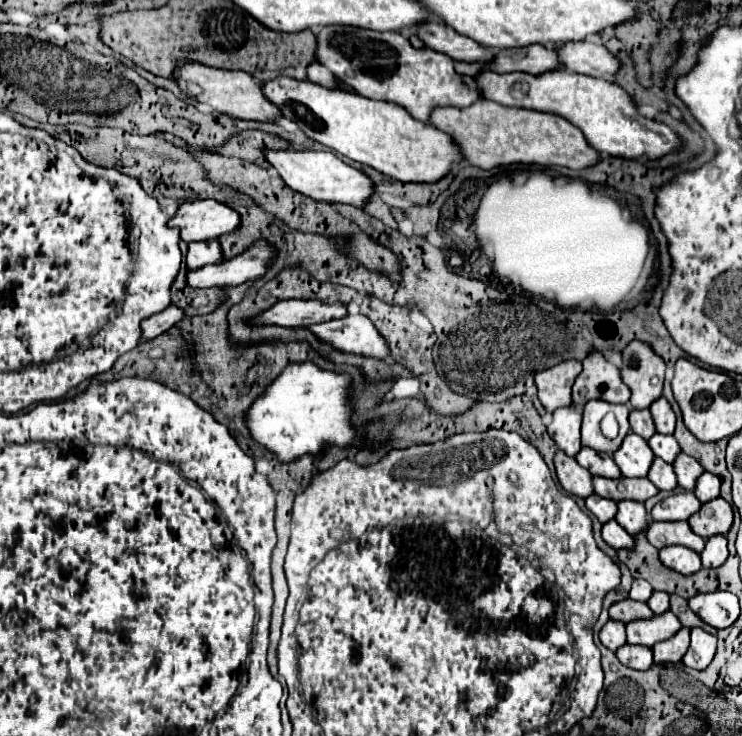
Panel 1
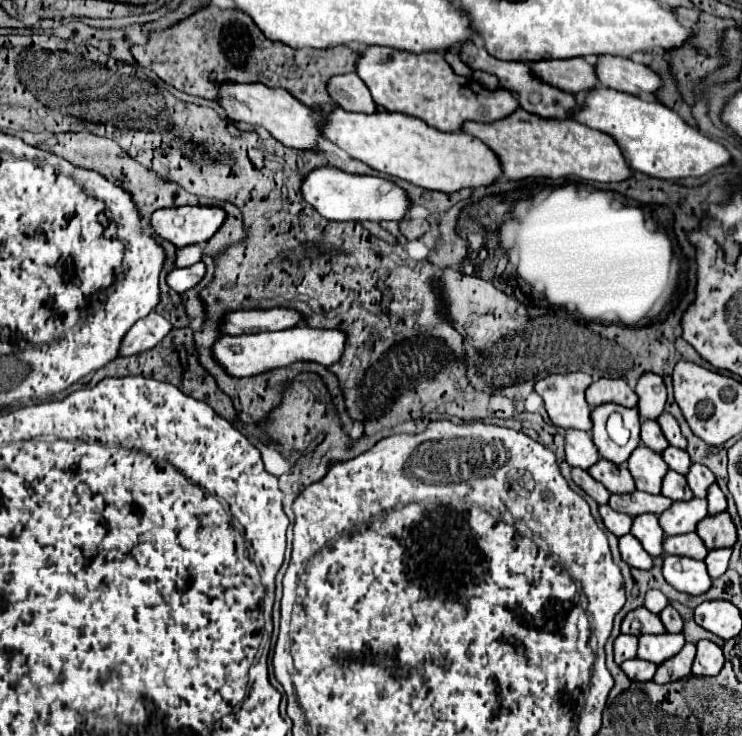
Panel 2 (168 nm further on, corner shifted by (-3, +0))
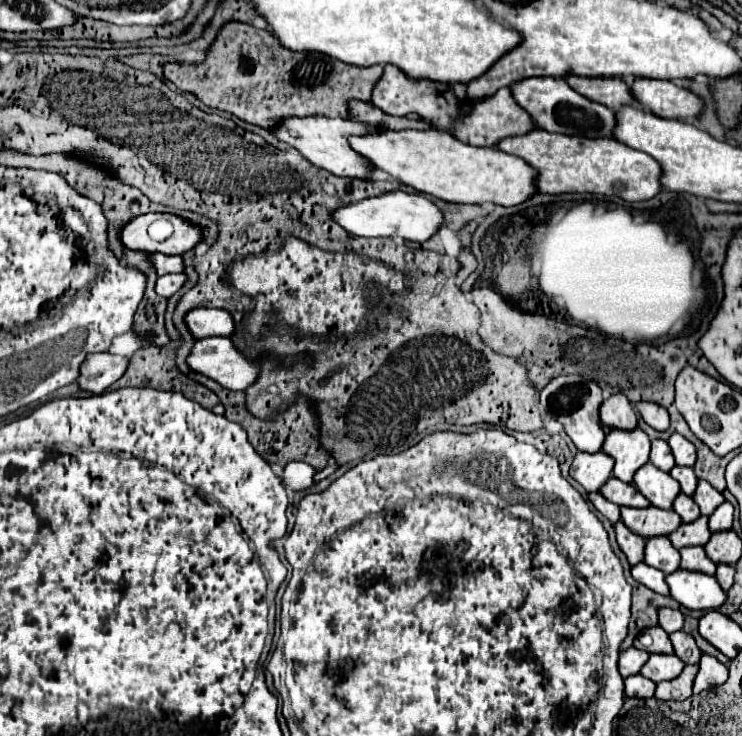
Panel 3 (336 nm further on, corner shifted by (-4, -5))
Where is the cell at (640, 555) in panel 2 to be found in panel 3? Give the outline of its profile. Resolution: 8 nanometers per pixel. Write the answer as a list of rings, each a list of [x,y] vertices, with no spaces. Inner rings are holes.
[[[642,562],[642,566],[632,566],[632,576],[636,582],[640,582],[642,586],[654,590],[656,594],[668,596],[668,584],[666,584],[666,576],[660,570],[654,570],[652,566],[646,566]]]

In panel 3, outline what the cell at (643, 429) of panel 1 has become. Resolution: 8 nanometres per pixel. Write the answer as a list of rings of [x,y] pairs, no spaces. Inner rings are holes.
[[[652,440],[652,452],[650,452],[650,462],[664,470],[670,472],[674,468],[674,456],[670,454],[670,446],[664,440]]]

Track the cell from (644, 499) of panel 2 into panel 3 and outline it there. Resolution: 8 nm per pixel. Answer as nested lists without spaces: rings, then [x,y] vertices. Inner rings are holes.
[[[624,506],[622,522],[634,534],[648,540],[654,536],[670,536],[674,530],[680,528],[682,518],[678,518],[674,510],[658,510],[654,506],[650,506],[650,510],[626,510]]]

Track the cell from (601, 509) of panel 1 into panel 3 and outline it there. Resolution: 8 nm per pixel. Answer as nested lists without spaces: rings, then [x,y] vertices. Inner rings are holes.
[[[618,522],[618,526],[614,526],[614,530],[616,530],[618,546],[626,554],[630,566],[636,566],[636,564],[644,562],[644,546],[646,546],[646,540],[644,538],[636,538],[636,534],[630,534],[630,530],[626,530],[622,526],[622,522]]]

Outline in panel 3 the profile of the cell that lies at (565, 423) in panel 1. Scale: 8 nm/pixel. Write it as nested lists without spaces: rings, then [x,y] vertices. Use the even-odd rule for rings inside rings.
[[[578,452],[574,456],[574,462],[570,466],[570,476],[584,486],[586,492],[600,492],[600,488],[610,480],[614,460],[604,454],[582,454]]]

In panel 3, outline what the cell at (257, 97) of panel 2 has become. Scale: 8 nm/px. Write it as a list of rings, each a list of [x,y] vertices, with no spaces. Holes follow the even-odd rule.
[[[290,118],[290,122],[282,122],[282,126],[278,126],[278,130],[272,130],[272,132],[276,134],[278,140],[290,144],[292,148],[298,148],[298,152],[318,168],[324,168],[336,176],[372,180],[370,178],[370,170],[372,170],[370,160],[366,160],[364,156],[354,152],[348,138],[364,136],[374,130],[378,130],[378,128],[372,124],[350,120],[350,118],[346,118],[346,120],[344,118],[334,118],[334,120],[330,120],[330,118]]]

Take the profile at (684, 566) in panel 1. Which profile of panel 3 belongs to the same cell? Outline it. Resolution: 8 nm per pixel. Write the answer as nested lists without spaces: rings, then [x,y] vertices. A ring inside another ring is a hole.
[[[676,570],[666,576],[670,596],[688,610],[714,610],[726,602],[726,592],[720,590],[714,576],[690,574],[688,570]]]

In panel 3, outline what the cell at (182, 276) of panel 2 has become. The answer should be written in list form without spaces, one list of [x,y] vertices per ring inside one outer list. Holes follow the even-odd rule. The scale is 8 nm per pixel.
[[[166,274],[166,276],[160,276],[156,280],[156,294],[164,296],[164,298],[170,298],[176,290],[182,288],[182,284],[186,282],[186,276],[184,274]]]

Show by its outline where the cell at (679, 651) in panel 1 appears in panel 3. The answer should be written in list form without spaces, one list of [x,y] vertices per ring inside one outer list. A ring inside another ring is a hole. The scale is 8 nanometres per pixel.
[[[684,666],[682,674],[678,678],[674,678],[674,682],[658,684],[654,696],[658,700],[676,700],[676,702],[690,698],[696,674],[698,674],[698,666]]]

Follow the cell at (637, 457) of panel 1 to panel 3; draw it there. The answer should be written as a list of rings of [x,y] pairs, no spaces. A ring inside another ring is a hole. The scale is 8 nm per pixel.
[[[650,462],[638,470],[634,476],[634,486],[652,502],[652,506],[662,510],[670,510],[676,496],[680,494],[678,482],[668,472],[658,470]]]

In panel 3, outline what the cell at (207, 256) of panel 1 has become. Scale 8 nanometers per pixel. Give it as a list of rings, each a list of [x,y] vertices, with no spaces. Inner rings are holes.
[[[150,254],[148,256],[150,264],[154,266],[158,276],[172,274],[172,272],[184,272],[182,266],[182,256],[164,256],[164,254]]]

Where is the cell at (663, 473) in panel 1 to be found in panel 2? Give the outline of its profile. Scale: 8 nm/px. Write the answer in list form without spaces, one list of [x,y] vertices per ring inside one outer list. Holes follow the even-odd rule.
[[[673,469],[667,471],[665,479],[663,479],[663,487],[661,487],[661,493],[673,501],[677,499],[691,499],[693,493],[687,485],[687,479],[681,475],[681,473],[673,473]]]

